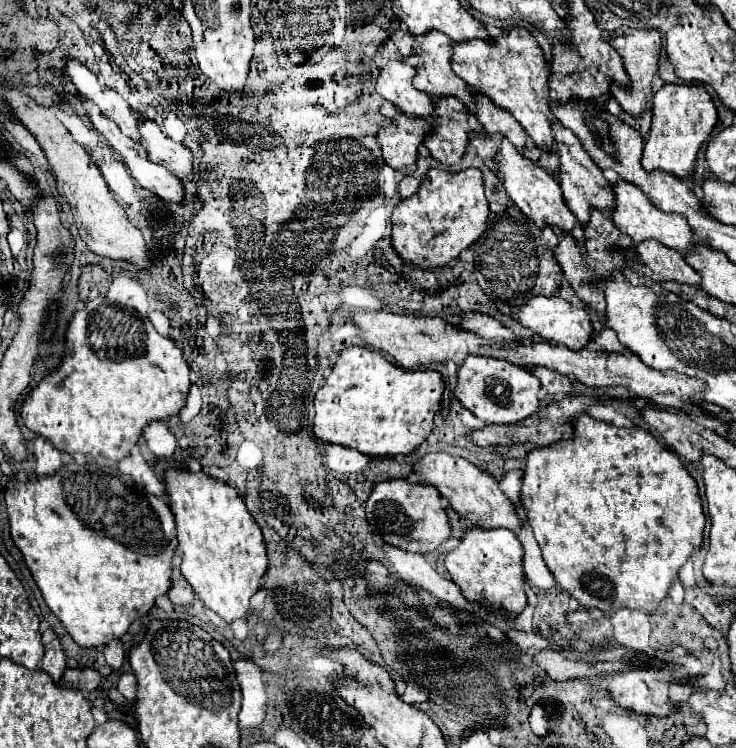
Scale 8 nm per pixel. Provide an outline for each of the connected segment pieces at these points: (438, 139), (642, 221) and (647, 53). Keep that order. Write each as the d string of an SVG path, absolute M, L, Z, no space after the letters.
M444 97L436 103L434 127L426 135L424 145L436 161L456 165L460 163L472 133L484 133L480 121L458 99Z
M620 181L620 183L614 185L614 193L616 193L616 209L614 209L614 215L610 219L614 221L614 225L622 233L630 235L634 239L634 243L640 243L640 241L646 241L646 239L656 239L662 245L678 249L682 253L690 251L690 247L694 249L700 243L700 239L696 239L696 235L694 235L694 231L688 225L684 215L666 213L666 211L658 209L656 205L650 203L650 199L636 185Z
M630 29L630 47L622 49L622 59L626 73L630 75L630 91L622 91L620 87L614 89L614 97L620 103L620 107L630 113L632 117L640 117L646 111L652 111L652 79L658 75L658 63L660 63L660 33L654 29Z

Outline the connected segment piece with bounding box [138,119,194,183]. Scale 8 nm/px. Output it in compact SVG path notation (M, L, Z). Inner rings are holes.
M140 119L138 131L142 131L142 145L154 163L166 167L182 183L188 183L194 179L192 153L186 145L174 143L172 139L168 139L158 129L158 125L154 121L148 121L148 119Z

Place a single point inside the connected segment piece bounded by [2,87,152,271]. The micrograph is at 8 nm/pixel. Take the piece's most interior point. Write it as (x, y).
(102, 223)

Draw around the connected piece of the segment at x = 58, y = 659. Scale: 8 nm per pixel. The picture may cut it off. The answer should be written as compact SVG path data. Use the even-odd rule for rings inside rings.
M48 629L42 633L42 643L44 643L44 659L42 659L42 671L46 671L54 683L60 681L64 669L66 669L66 655L62 651L60 639L54 633L54 629Z

